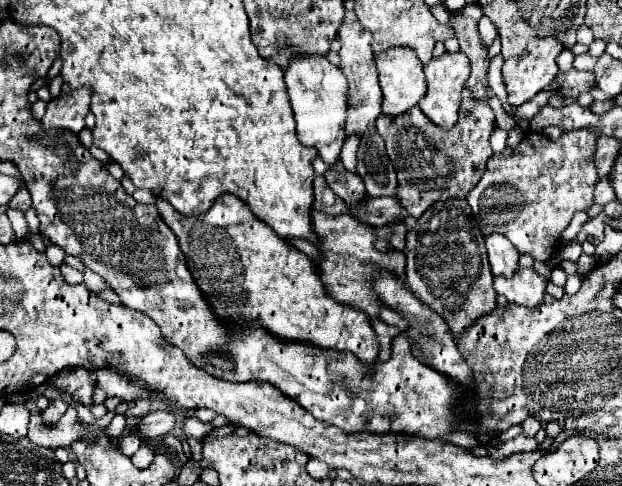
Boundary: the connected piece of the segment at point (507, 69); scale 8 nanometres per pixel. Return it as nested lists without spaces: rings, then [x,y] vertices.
[[[556,37],[534,39],[528,43],[526,53],[516,61],[506,59],[502,65],[502,77],[508,93],[508,103],[520,107],[540,93],[558,75],[556,57],[564,47]]]

